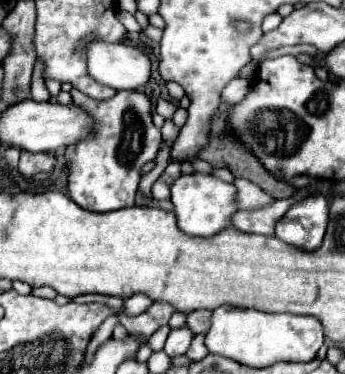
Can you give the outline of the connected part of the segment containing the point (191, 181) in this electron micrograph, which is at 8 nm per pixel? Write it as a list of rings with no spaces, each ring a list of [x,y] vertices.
[[[204,173],[178,177],[178,181],[174,181],[172,185],[172,203],[174,203],[174,215],[178,219],[178,227],[194,237],[212,237],[232,227],[232,215],[238,211],[234,183],[224,183]]]

